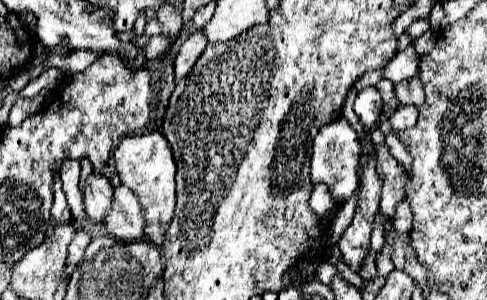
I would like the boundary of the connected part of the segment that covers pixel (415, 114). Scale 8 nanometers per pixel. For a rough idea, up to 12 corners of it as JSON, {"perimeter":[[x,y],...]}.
{"perimeter":[[399,106],[391,116],[393,130],[413,128],[419,118],[417,106]]}

